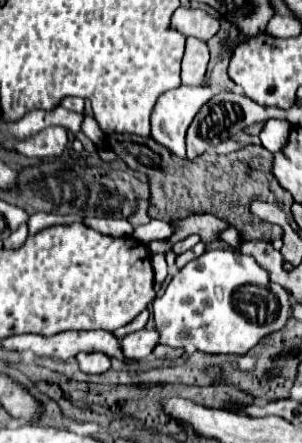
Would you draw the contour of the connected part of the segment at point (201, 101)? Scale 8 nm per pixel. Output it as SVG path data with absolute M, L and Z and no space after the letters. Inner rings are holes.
M187 87L165 91L151 113L151 137L171 153L185 157L185 131L193 117L213 97L209 87Z

